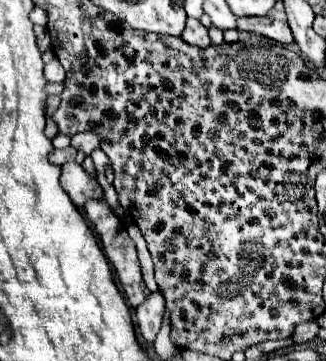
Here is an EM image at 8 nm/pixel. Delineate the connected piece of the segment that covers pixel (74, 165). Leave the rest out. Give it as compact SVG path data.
M68 162L62 166L60 184L76 208L84 208L90 198L104 198L104 190L96 178L90 178L78 162Z

